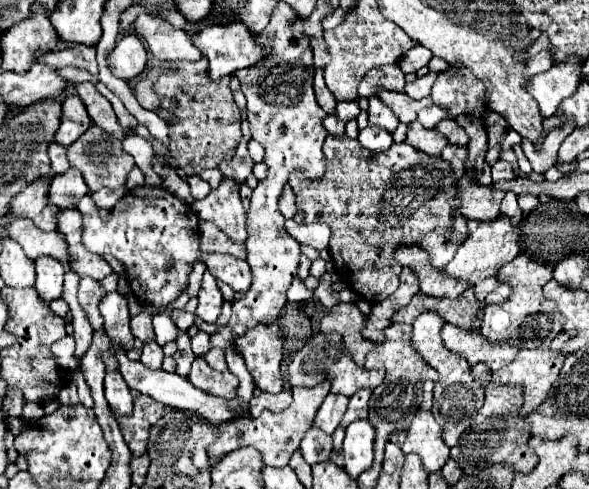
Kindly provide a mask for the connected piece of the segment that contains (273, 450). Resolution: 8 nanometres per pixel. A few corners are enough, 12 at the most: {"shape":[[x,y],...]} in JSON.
{"shape":[[328,381],[294,389],[282,413],[262,411],[220,427],[210,463],[240,447],[286,467],[330,393]]}

